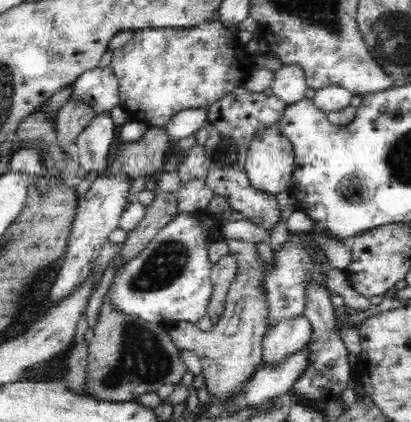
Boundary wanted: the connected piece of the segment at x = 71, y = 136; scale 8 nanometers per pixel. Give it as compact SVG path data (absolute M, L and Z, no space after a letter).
M68 101L57 112L56 136L60 147L66 152L69 145L74 145L80 133L90 124L95 117L90 106L76 101Z

